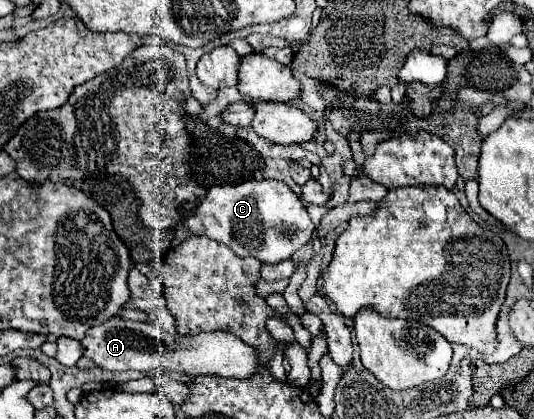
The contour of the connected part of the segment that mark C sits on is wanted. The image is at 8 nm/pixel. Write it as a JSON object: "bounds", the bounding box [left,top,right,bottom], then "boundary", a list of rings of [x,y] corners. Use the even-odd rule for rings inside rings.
{"bounds":[183,181,315,263],"boundary":[[[245,181],[239,185],[213,185],[205,197],[205,201],[199,205],[199,213],[183,219],[183,225],[193,235],[205,235],[225,247],[229,247],[237,257],[255,257],[261,263],[281,263],[283,259],[289,259],[303,243],[311,239],[311,233],[315,225],[311,223],[305,207],[301,205],[301,199],[283,183],[283,181]],[[295,227],[293,235],[287,235],[283,229]]]}

